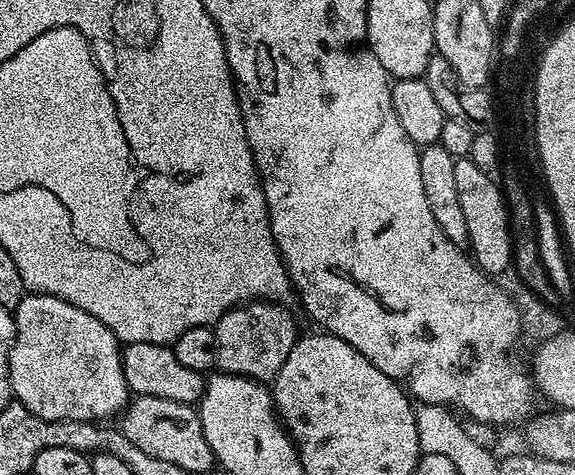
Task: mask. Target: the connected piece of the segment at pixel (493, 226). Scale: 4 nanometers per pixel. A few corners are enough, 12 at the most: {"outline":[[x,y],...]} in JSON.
{"outline":[[470,159],[454,181],[467,249],[485,274],[513,265],[505,191]]}

